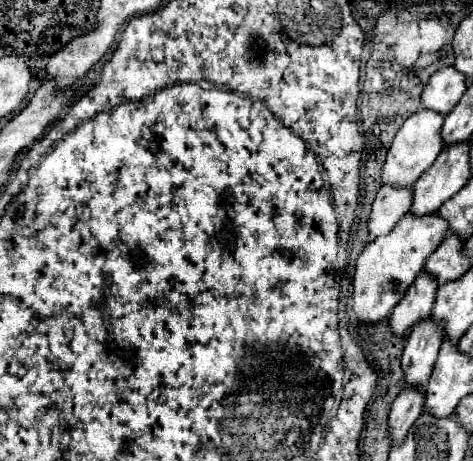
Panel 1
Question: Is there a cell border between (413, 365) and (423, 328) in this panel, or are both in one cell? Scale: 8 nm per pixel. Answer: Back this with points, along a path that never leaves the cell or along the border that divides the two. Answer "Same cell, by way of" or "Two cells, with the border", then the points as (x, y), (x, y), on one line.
Same cell, by way of (414, 364), (412, 347)

